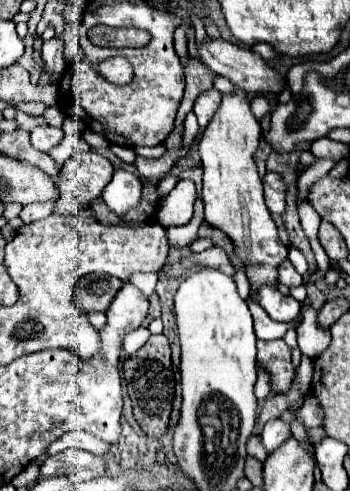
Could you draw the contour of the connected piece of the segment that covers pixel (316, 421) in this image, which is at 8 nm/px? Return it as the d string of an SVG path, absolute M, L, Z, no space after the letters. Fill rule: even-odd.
M309 390L302 408L297 413L293 413L291 409L287 409L287 411L281 415L281 419L285 419L287 425L291 425L293 421L299 421L299 423L302 422L306 428L319 427L323 423L323 409L321 405L319 405L315 395Z

